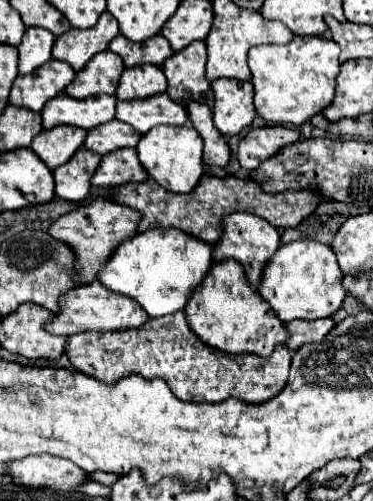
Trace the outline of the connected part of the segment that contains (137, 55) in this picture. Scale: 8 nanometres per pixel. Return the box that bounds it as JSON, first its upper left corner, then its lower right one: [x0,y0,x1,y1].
[109,34,173,66]

